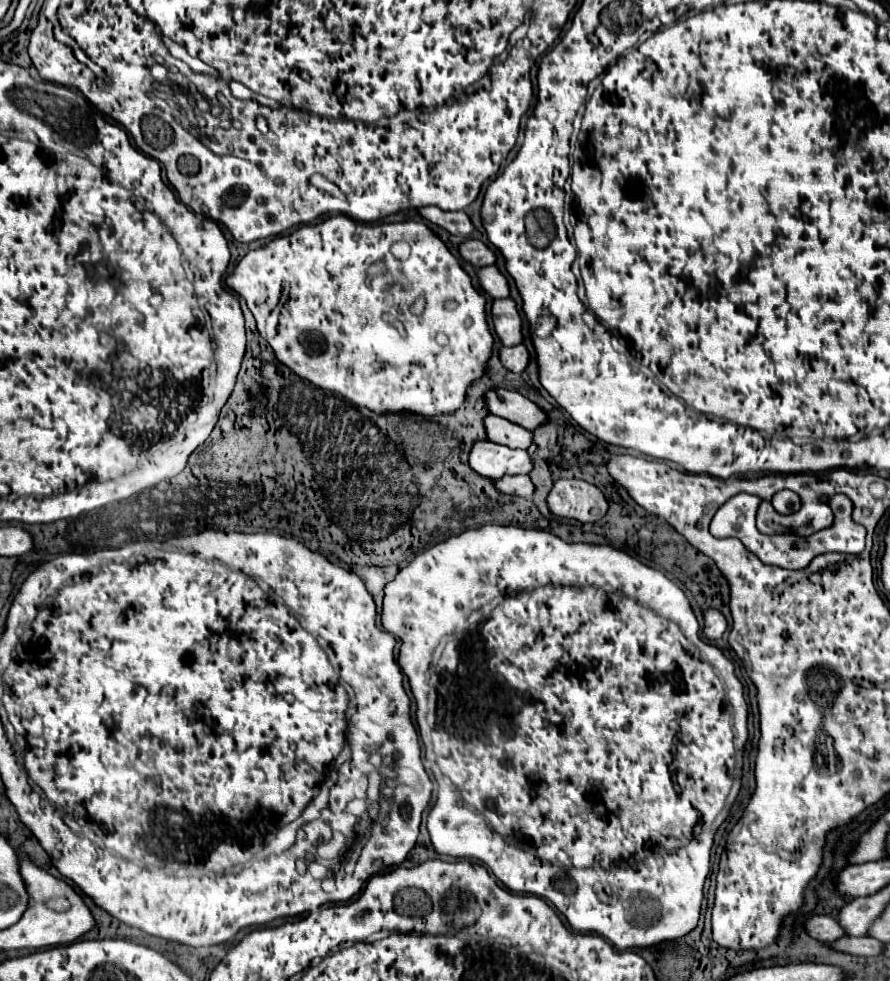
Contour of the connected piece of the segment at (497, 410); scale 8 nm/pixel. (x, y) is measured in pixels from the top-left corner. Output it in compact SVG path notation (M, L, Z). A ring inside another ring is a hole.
M489 390L485 400L491 414L507 418L527 430L535 430L535 426L543 426L543 422L547 422L547 412L519 392Z

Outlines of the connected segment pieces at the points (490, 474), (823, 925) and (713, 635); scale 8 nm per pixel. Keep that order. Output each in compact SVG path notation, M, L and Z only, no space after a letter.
M477 442L471 450L469 464L475 472L487 478L503 478L507 474L529 474L533 470L527 450L507 448L495 442Z
M811 916L805 922L805 928L809 932L809 936L821 940L821 942L837 942L839 938L847 936L847 932L843 930L843 926L839 926L839 922L831 916Z
M709 608L707 612L705 612L705 636L709 638L709 640L717 640L717 638L721 638L723 636L723 632L727 630L727 620L725 620L725 616L717 610L717 608Z

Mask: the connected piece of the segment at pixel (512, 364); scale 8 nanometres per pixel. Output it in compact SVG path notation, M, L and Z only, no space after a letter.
M519 344L513 348L501 348L499 356L503 366L515 374L523 374L523 370L529 366L529 350L525 344Z

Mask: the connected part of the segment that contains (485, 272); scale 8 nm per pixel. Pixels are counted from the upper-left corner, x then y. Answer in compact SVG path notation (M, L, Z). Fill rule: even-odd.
M485 266L479 270L479 282L493 298L509 298L509 282L497 266Z

